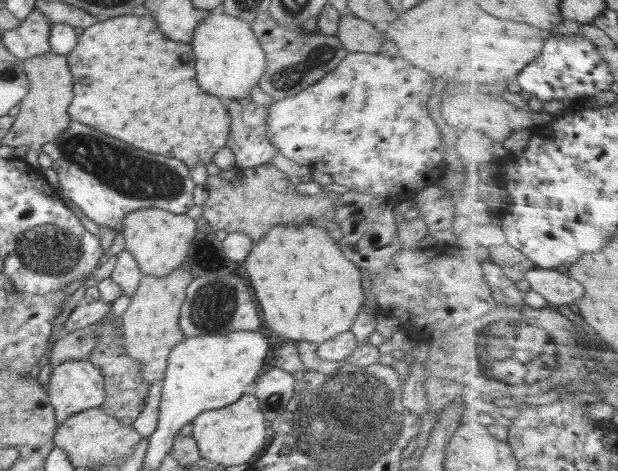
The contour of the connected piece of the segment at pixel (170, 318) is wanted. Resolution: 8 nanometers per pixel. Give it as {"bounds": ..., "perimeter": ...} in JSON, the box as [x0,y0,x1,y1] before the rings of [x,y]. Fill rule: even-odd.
{"bounds":[121,268,192,383],"perimeter":[[[183,268],[174,269],[161,277],[144,274],[139,288],[131,297],[129,308],[121,317],[124,352],[127,357],[141,363],[141,376],[151,383],[163,379],[170,352],[181,339],[185,339],[178,322],[180,308],[186,299],[187,287],[192,283],[192,278]]]}

